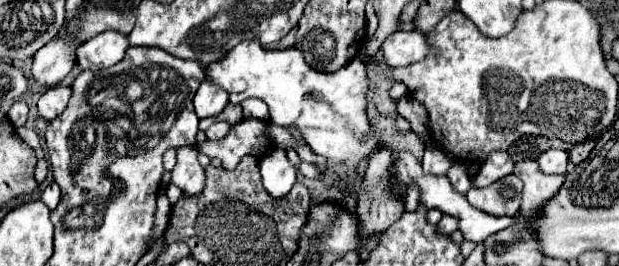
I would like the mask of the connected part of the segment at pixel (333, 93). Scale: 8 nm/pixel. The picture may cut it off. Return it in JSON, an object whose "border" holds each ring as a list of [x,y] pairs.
{"border":[[[250,40],[250,42],[240,42],[238,46],[234,46],[234,50],[226,54],[226,58],[218,62],[210,62],[206,66],[206,80],[214,82],[216,86],[222,86],[230,94],[232,104],[240,104],[246,98],[260,98],[268,104],[274,124],[296,126],[300,134],[304,136],[306,144],[312,148],[312,152],[328,158],[330,168],[324,176],[320,176],[320,180],[324,180],[326,184],[334,184],[334,182],[340,182],[346,186],[352,184],[356,178],[360,160],[370,158],[372,150],[380,146],[380,136],[376,128],[368,124],[368,118],[366,118],[366,90],[368,90],[366,66],[358,58],[354,58],[348,66],[344,66],[342,70],[334,74],[320,74],[304,62],[304,56],[296,48],[264,50],[260,42]]]}

